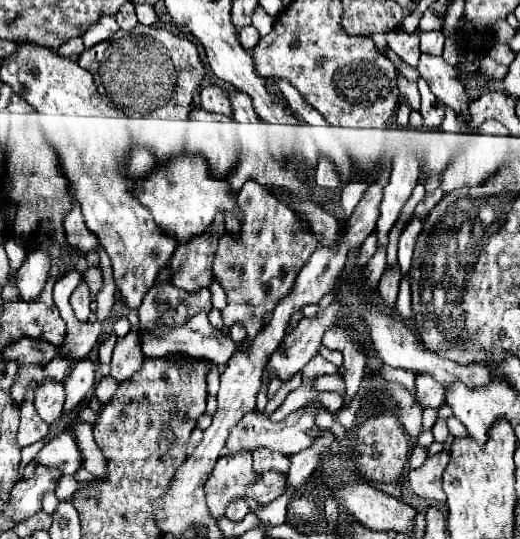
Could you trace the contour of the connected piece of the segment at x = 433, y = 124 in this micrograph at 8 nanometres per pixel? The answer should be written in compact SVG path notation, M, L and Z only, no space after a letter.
M422 77L416 81L416 85L418 85L420 95L422 95L420 113L424 117L424 127L426 129L438 129L442 119L444 119L444 103L430 91L428 83Z

